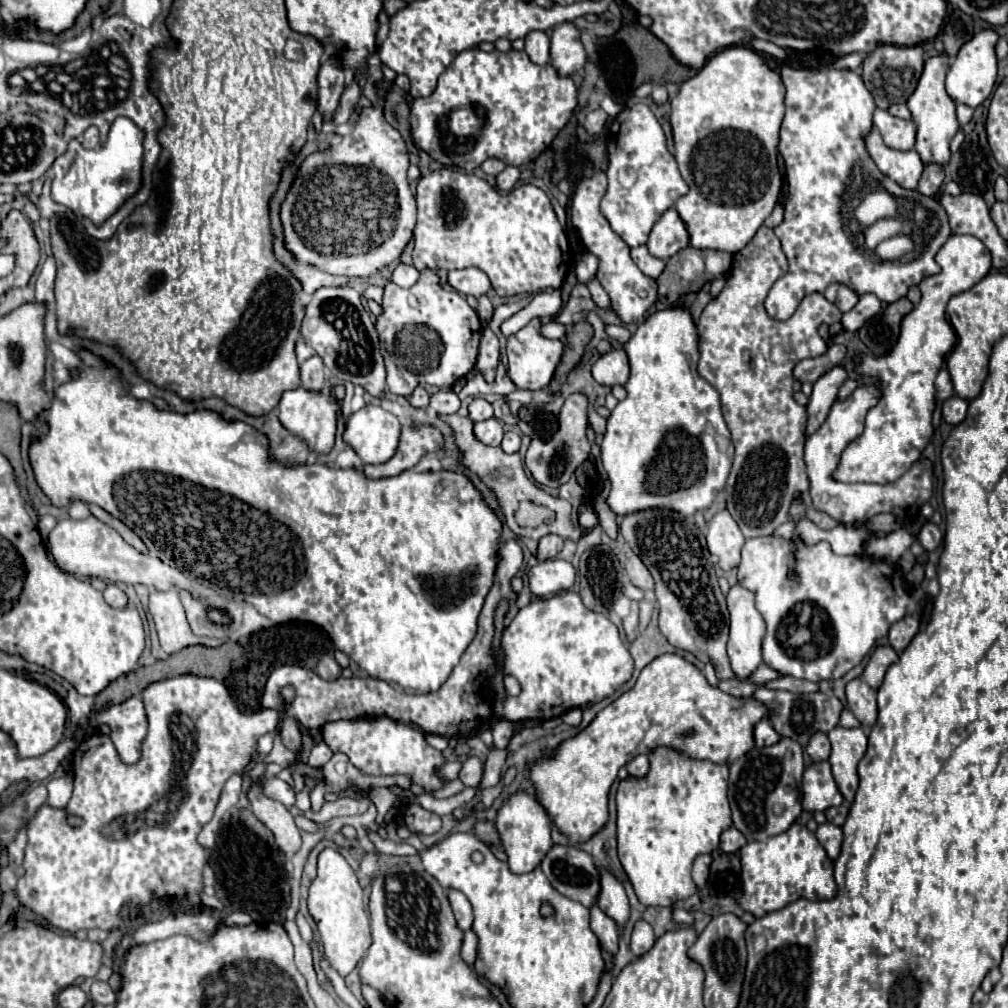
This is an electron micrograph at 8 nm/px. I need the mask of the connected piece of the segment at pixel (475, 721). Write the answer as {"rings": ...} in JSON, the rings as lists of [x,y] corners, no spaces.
{"rings":[[[507,540],[499,546],[499,562],[493,578],[493,586],[485,598],[483,610],[479,614],[479,626],[477,626],[477,636],[461,656],[459,664],[453,668],[451,676],[447,682],[437,690],[429,694],[401,694],[395,692],[387,682],[375,680],[375,678],[337,678],[333,682],[327,682],[319,678],[313,670],[301,668],[301,666],[277,666],[267,684],[265,684],[265,694],[263,694],[263,706],[265,708],[281,708],[279,700],[279,690],[287,684],[291,684],[297,692],[295,702],[289,706],[289,716],[301,720],[303,728],[307,730],[317,730],[327,722],[335,720],[349,720],[357,718],[363,714],[373,714],[373,716],[389,716],[397,722],[411,722],[419,726],[423,732],[429,734],[439,734],[439,736],[455,736],[455,734],[467,734],[473,728],[481,724],[481,720],[491,716],[491,694],[485,688],[487,680],[493,676],[495,666],[491,658],[491,640],[493,640],[493,612],[497,604],[505,598],[513,602],[517,594],[511,590],[511,578],[517,574],[521,562],[523,562],[523,552],[521,546],[515,540]]]}

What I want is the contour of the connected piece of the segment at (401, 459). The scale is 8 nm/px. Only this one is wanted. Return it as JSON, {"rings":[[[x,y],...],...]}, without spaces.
{"rings":[[[421,426],[417,430],[403,428],[401,442],[395,456],[377,466],[365,466],[363,474],[367,478],[389,478],[413,468],[425,452],[433,452],[433,426]]]}

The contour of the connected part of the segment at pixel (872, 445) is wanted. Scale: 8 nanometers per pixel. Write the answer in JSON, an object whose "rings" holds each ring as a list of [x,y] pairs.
{"rings":[[[951,236],[941,250],[937,252],[937,264],[941,266],[941,272],[935,276],[925,278],[919,284],[921,290],[921,302],[903,318],[901,322],[901,334],[897,338],[897,344],[891,348],[885,356],[873,356],[873,354],[855,354],[855,372],[867,378],[877,380],[877,388],[881,390],[879,402],[869,408],[867,412],[867,424],[861,436],[857,436],[853,442],[847,444],[847,448],[841,454],[839,466],[833,472],[833,480],[839,482],[875,482],[875,484],[887,484],[895,482],[899,476],[903,476],[923,454],[925,446],[931,442],[935,430],[933,430],[933,410],[937,406],[935,402],[935,378],[939,368],[943,366],[945,358],[955,346],[955,332],[951,324],[945,318],[945,306],[951,296],[967,292],[973,288],[991,268],[991,254],[985,248],[985,244],[975,236]]]}

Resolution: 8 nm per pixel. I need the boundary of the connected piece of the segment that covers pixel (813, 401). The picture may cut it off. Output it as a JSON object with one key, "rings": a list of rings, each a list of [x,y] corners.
{"rings":[[[835,366],[813,384],[813,394],[805,406],[807,408],[805,436],[811,436],[821,428],[821,424],[825,422],[825,418],[835,402],[837,390],[845,382],[845,378],[847,378],[847,372],[839,366]]]}

